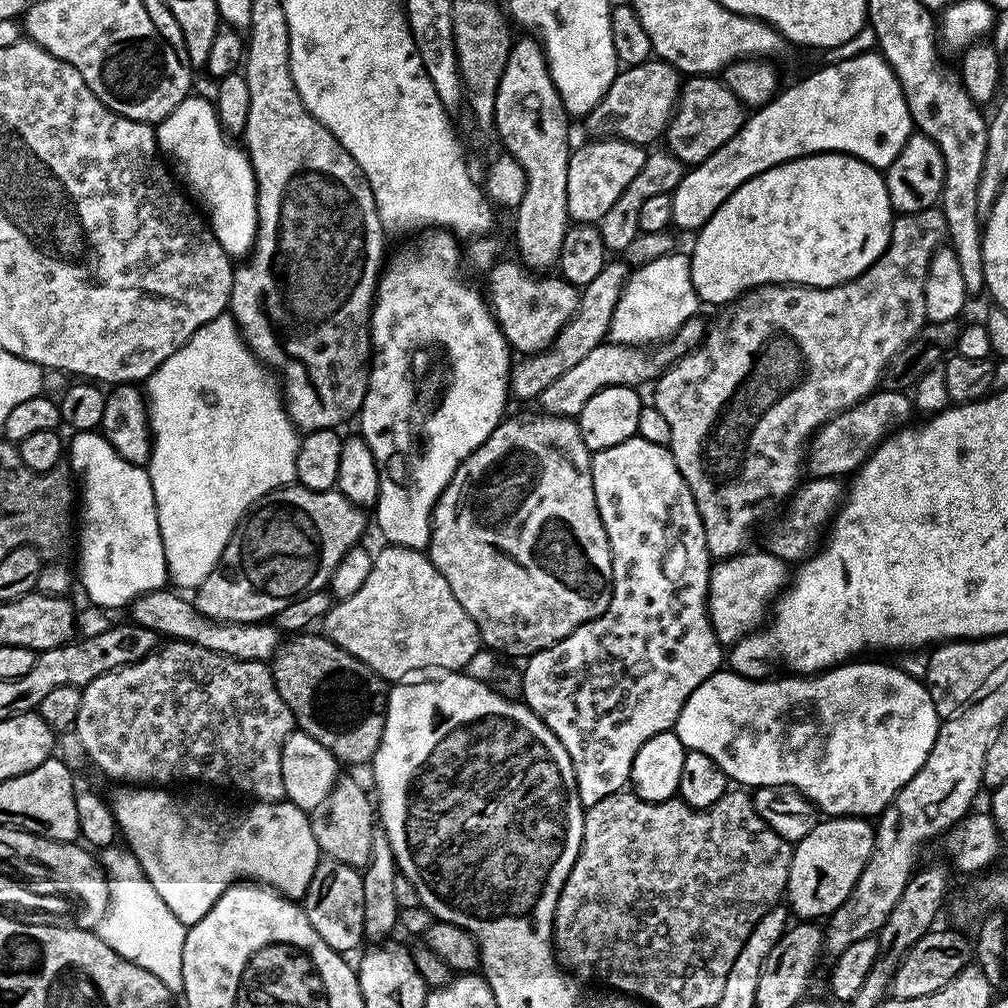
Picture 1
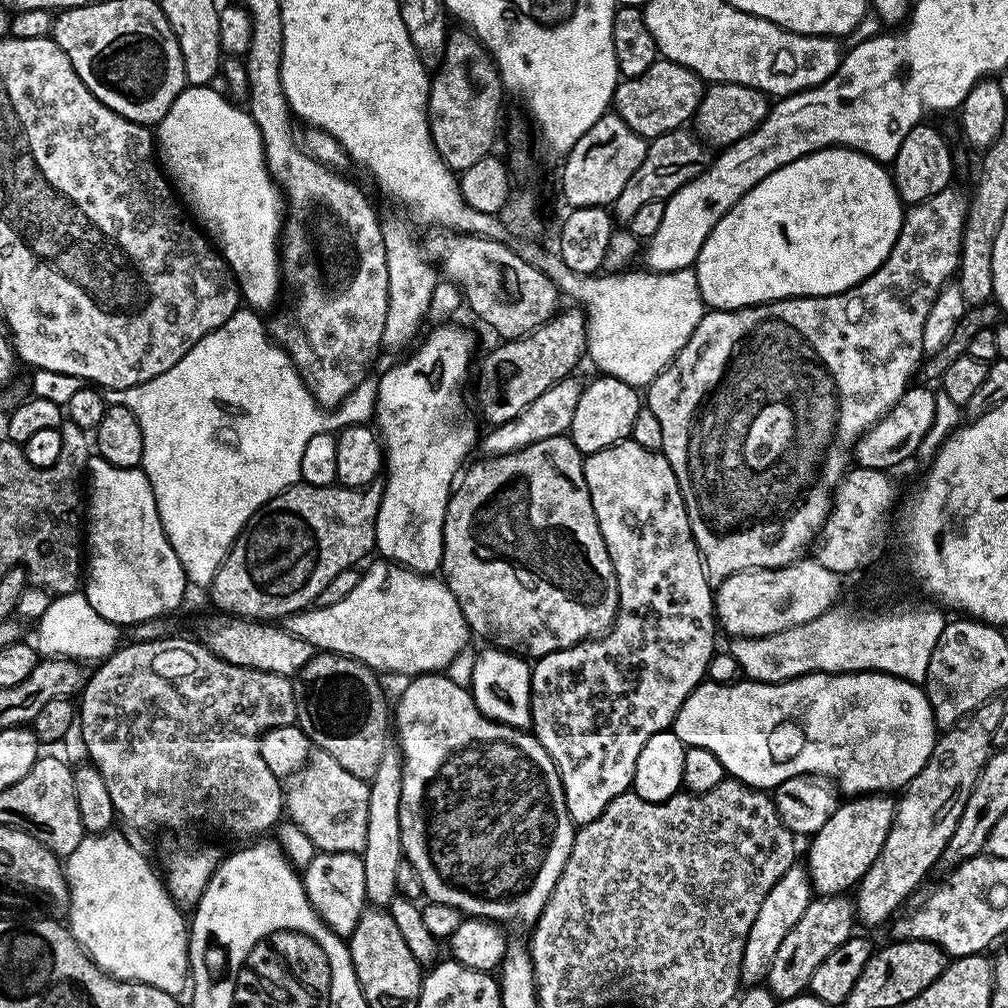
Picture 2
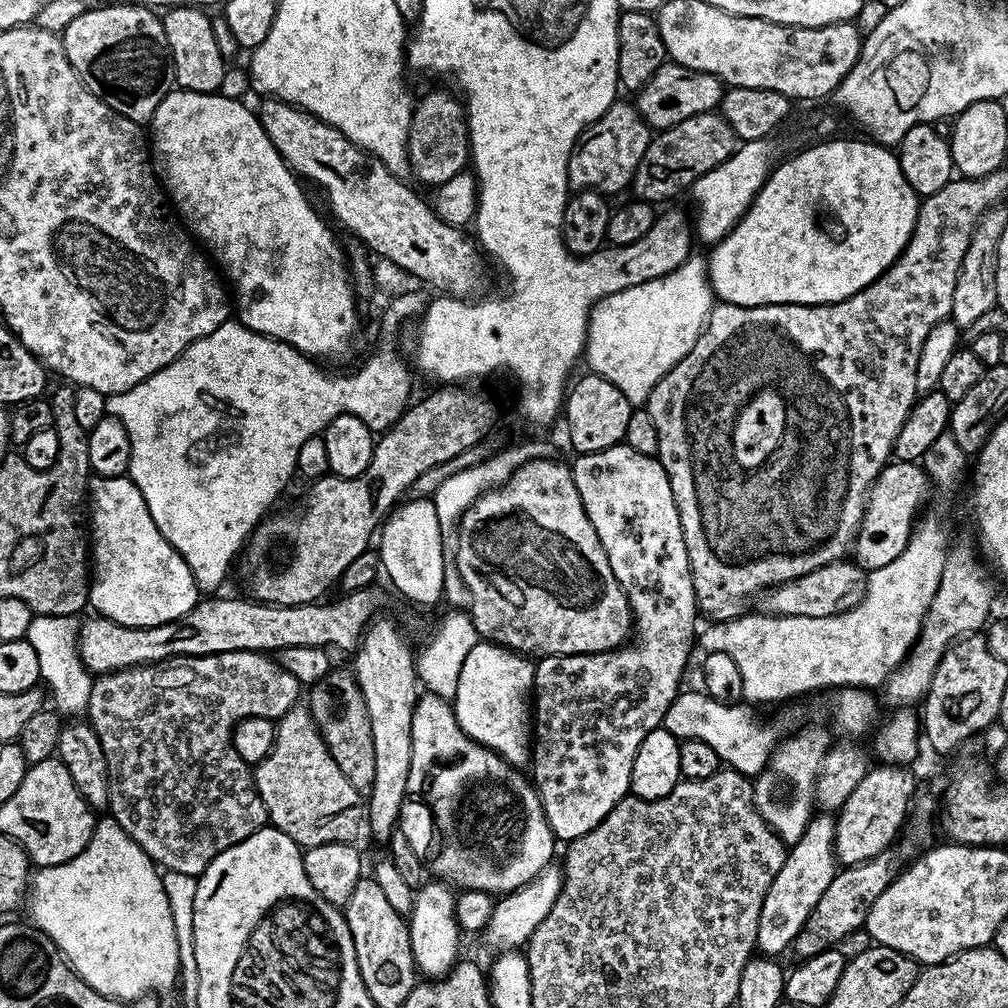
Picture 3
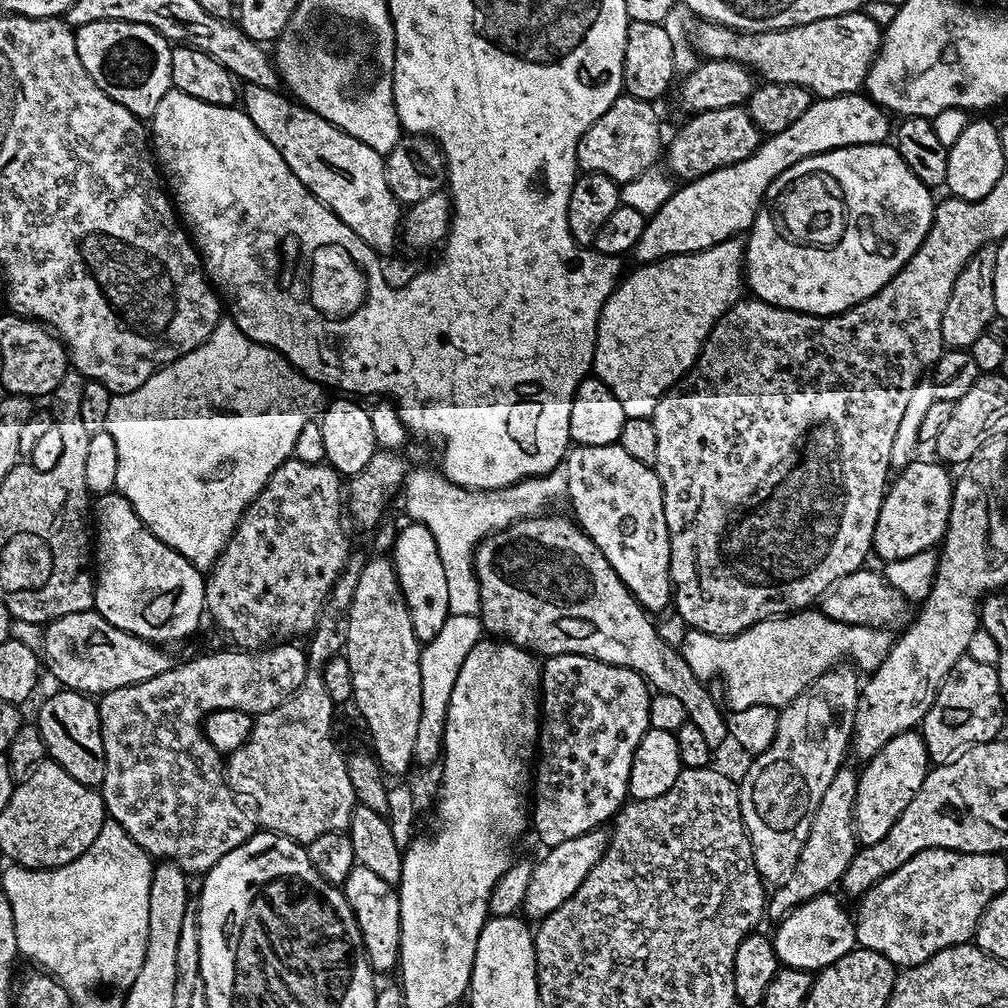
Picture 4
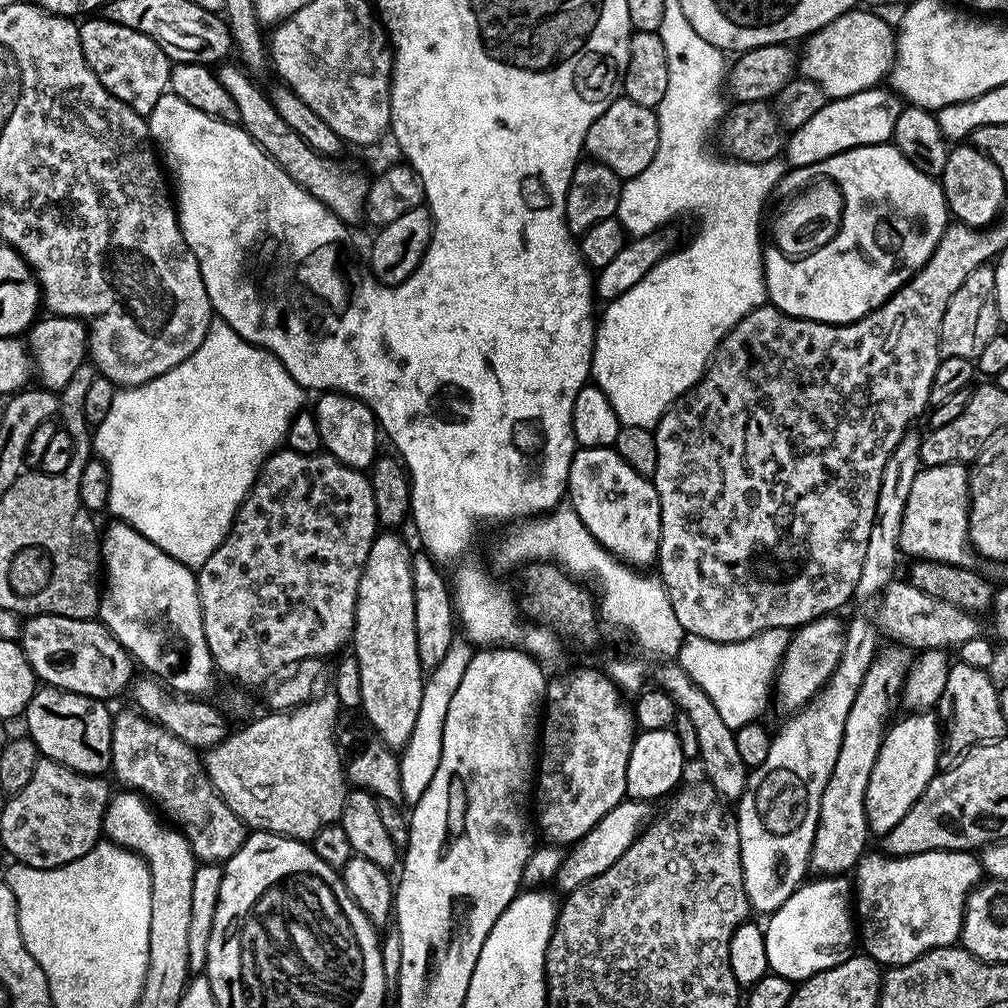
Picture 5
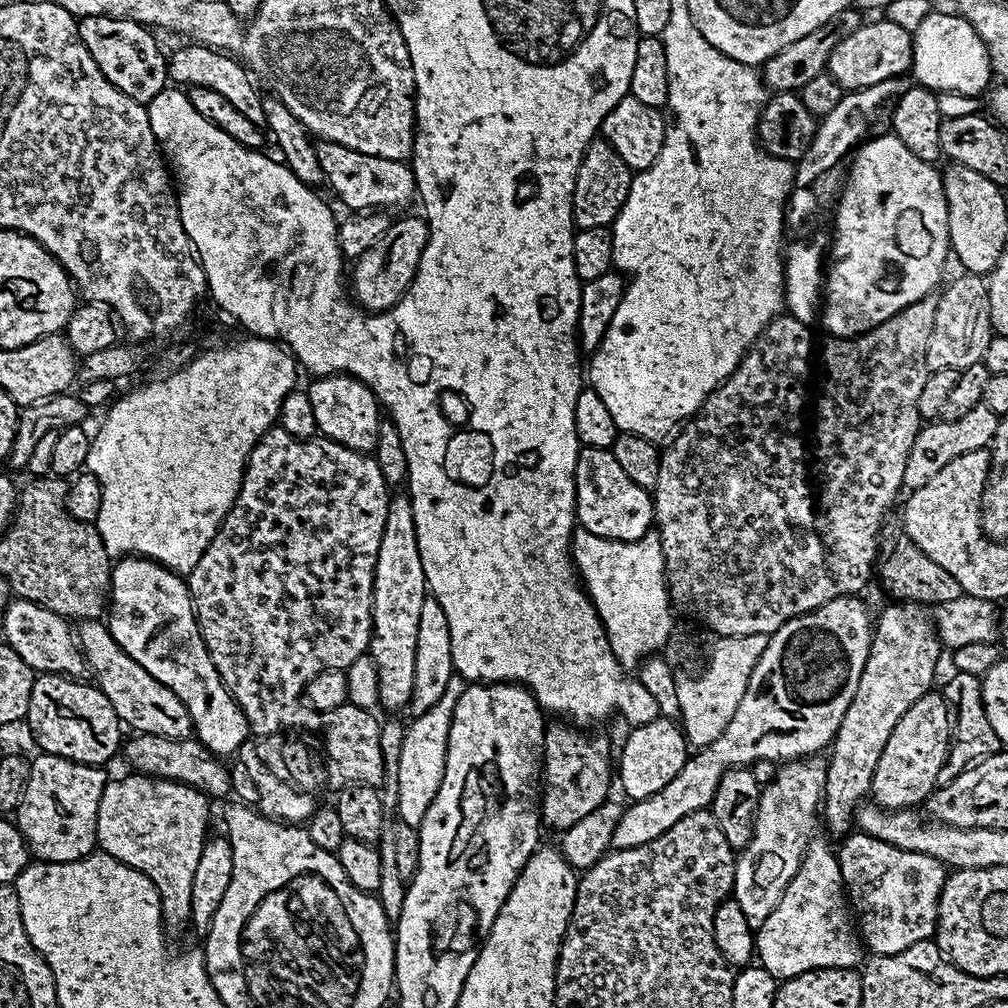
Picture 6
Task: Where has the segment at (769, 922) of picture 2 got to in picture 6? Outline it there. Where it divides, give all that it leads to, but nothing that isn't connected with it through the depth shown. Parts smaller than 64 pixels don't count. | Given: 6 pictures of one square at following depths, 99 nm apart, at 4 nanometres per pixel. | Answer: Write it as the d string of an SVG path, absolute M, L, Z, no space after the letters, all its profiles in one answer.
M888 602L880 617L875 617L872 645L862 678L858 678L854 702L850 702L850 710L846 710L832 739L832 757L826 760L822 820L839 838L847 837L853 831L854 817L862 804L860 799L872 791L874 770L878 758L882 758L886 738L890 738L902 714L933 687L942 645L929 613L927 616L924 612L927 611L919 604Z

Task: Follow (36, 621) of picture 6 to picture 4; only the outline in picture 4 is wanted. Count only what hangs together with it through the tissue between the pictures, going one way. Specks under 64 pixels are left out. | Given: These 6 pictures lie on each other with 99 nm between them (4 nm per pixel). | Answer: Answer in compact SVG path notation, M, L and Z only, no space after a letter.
M95 610L66 614L62 618L51 621L43 629L43 667L47 675L49 672L60 683L57 685L73 692L103 694L110 690L118 690L122 686L134 686L138 682L146 682L146 678L154 678L170 666L170 660L164 652L167 651L151 640L143 640L126 630L118 630L118 626L106 622L106 618L102 618Z

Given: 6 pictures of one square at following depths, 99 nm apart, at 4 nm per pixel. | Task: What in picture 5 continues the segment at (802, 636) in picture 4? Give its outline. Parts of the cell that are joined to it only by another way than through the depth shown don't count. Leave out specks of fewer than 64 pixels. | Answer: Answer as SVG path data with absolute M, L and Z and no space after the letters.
M786 628L762 630L742 642L722 645L710 639L699 638L698 635L685 635L676 662L680 668L686 669L691 680L714 703L722 722L735 730L761 719L760 712L756 709L756 680L752 676L775 677L780 671L780 659L784 656L789 639L790 632Z

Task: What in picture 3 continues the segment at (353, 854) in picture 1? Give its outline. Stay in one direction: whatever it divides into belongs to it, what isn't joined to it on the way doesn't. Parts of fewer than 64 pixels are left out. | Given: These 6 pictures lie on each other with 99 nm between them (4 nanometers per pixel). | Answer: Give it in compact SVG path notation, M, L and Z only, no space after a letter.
M297 706L291 708L285 716L280 717L278 723L275 725L276 741L272 744L272 749L268 751L268 757L260 761L254 768L254 779L256 782L256 789L262 798L262 802L268 811L268 824L273 828L282 830L282 834L286 834L295 844L299 844L301 849L307 850L312 847L322 846L324 843L349 843L355 841L355 836L359 834L360 828L362 832L362 821L366 816L366 804L362 799L362 793L359 792L350 784L346 774L338 768L338 764L331 756L330 750L327 748L327 743L319 732L315 719L309 712L309 709L304 706Z

